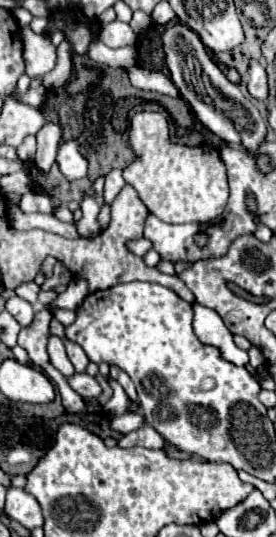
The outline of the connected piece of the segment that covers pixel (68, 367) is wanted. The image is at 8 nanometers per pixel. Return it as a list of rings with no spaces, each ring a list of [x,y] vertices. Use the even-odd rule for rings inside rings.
[[[56,335],[48,337],[48,355],[50,355],[50,361],[56,369],[60,369],[66,377],[72,377],[74,369],[72,369],[72,363],[66,355],[66,349],[64,349],[64,343],[60,337],[56,337]]]

